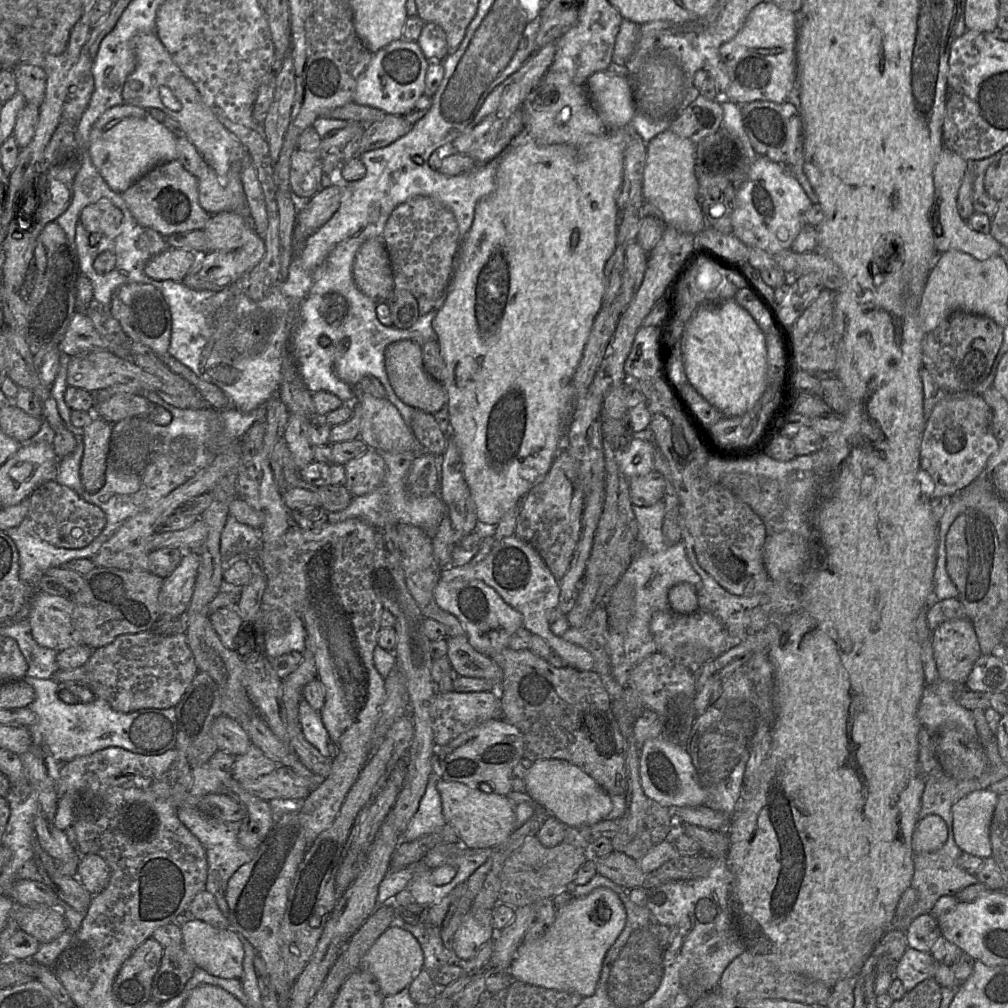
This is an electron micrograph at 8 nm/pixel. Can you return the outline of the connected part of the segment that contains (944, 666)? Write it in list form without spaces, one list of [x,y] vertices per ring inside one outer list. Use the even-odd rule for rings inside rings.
[[[953,619],[941,623],[932,631],[932,648],[936,668],[941,679],[964,684],[981,654],[978,638],[968,619]]]

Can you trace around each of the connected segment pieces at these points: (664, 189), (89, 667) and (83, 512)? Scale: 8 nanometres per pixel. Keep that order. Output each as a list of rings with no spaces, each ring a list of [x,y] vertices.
[[[666,130],[647,144],[647,158],[643,173],[643,197],[645,203],[657,207],[666,226],[696,235],[706,226],[702,208],[698,202],[698,181],[695,175],[696,144]]]
[[[152,631],[120,635],[110,644],[93,649],[83,667],[86,686],[95,698],[106,700],[113,710],[122,713],[175,707],[199,671],[186,632],[170,636]]]
[[[57,481],[43,483],[29,495],[29,509],[19,524],[23,531],[58,547],[82,548],[90,544],[106,525],[105,513]]]

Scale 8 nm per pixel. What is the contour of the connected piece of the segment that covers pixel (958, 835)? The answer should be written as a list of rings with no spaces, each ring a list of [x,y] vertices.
[[[977,789],[953,805],[953,834],[962,852],[992,857],[990,826],[998,796],[989,789]]]

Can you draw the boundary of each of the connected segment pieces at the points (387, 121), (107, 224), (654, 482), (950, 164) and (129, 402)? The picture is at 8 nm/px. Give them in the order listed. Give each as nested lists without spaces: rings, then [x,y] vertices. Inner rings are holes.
[[[385,113],[384,117],[365,125],[365,131],[360,139],[358,153],[385,147],[407,134],[411,128],[404,116]]]
[[[99,201],[85,207],[79,221],[90,234],[108,236],[114,233],[122,220],[122,213],[109,201]]]
[[[655,469],[646,475],[631,478],[628,484],[633,505],[648,507],[663,500],[665,480],[663,475]]]
[[[943,147],[933,169],[935,191],[934,215],[937,216],[936,218],[932,216],[935,248],[938,253],[958,250],[970,254],[977,260],[984,261],[990,257],[999,255],[1001,244],[990,233],[981,233],[972,229],[958,213],[957,195],[967,169],[968,162],[966,160],[950,149]],[[937,229],[939,229],[939,234],[937,234]]]
[[[101,389],[94,392],[93,397],[94,415],[110,423],[134,416],[147,418],[160,426],[166,426],[172,420],[168,410],[142,395],[108,392],[106,389]]]

